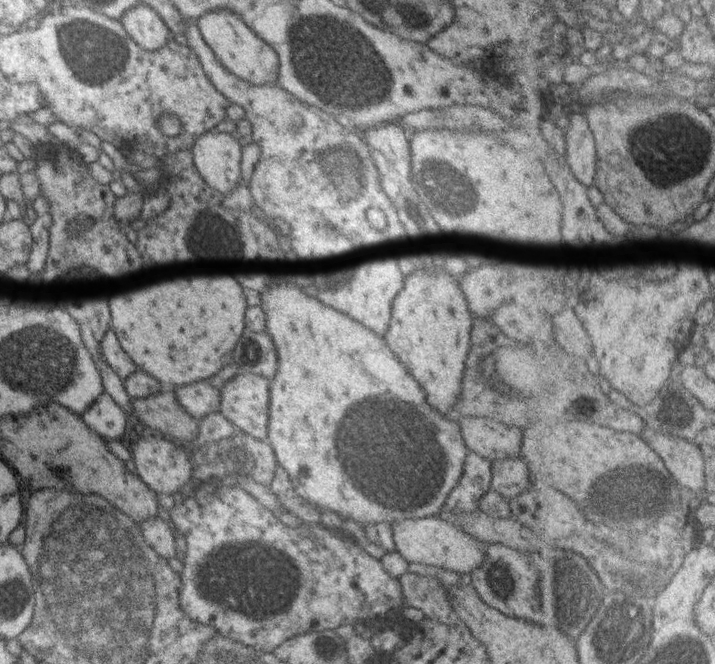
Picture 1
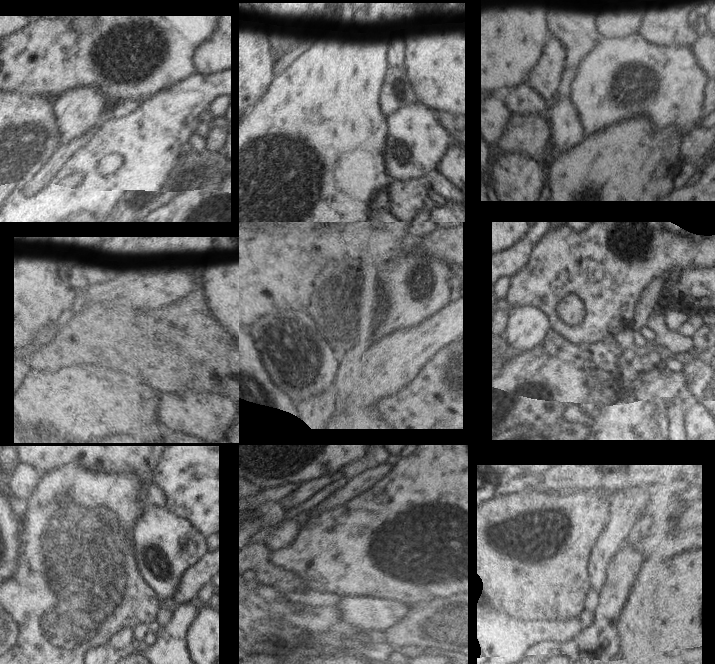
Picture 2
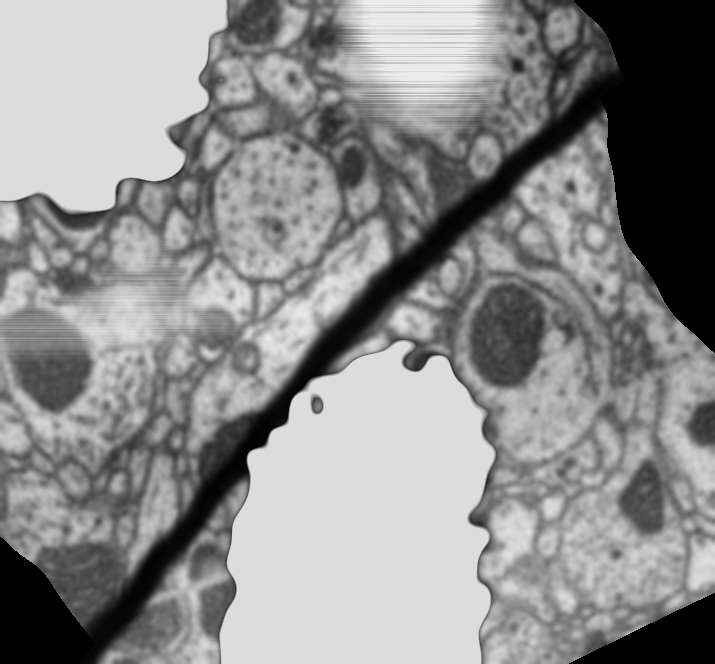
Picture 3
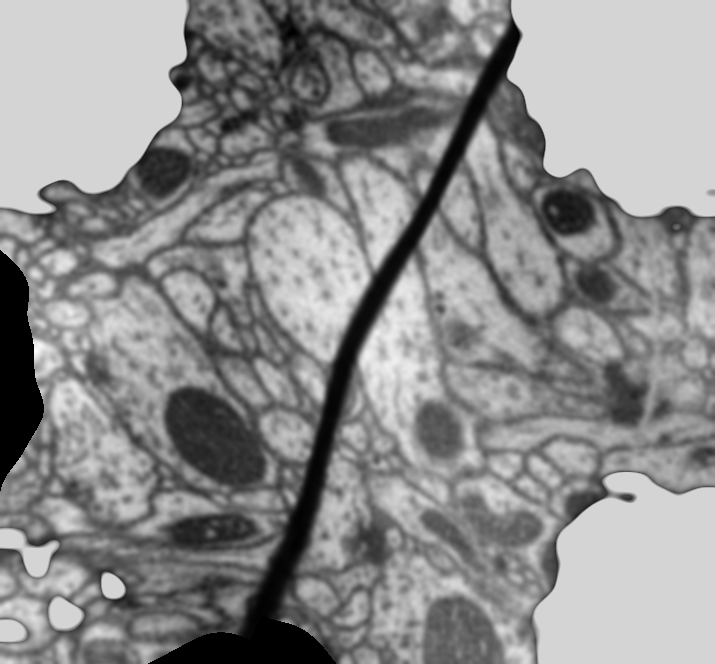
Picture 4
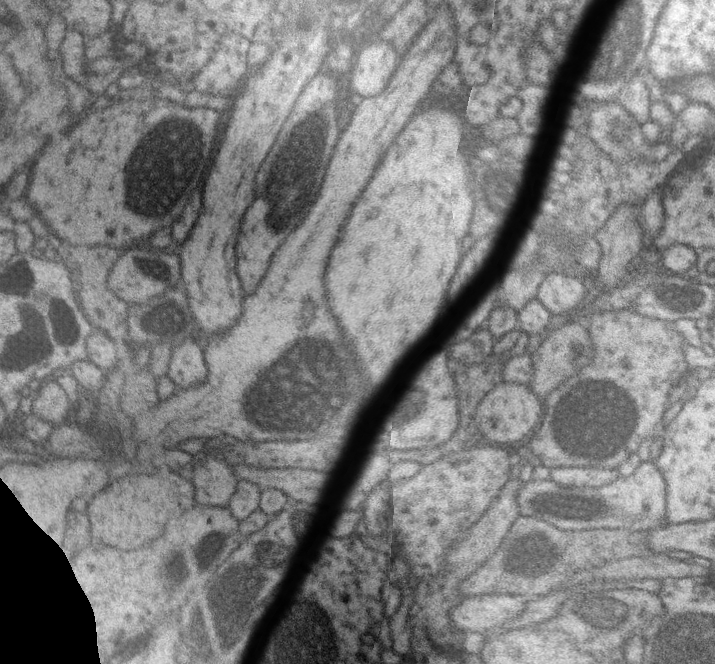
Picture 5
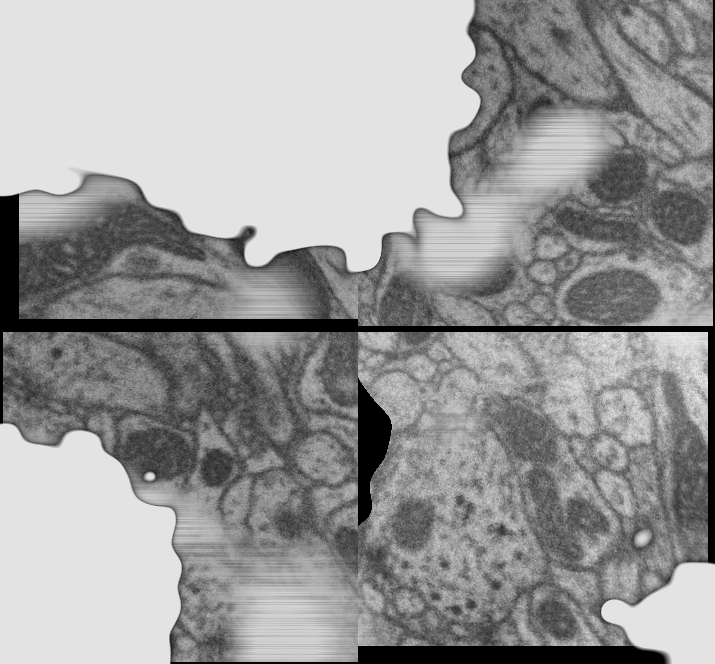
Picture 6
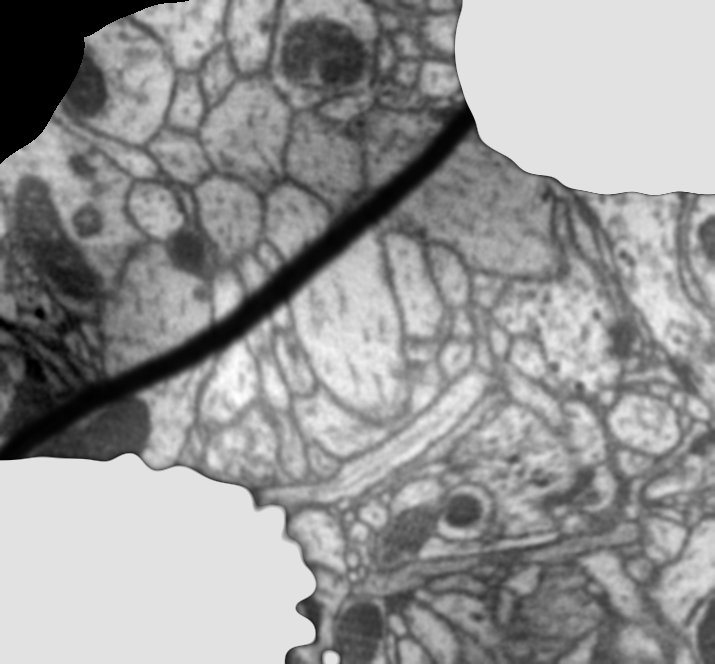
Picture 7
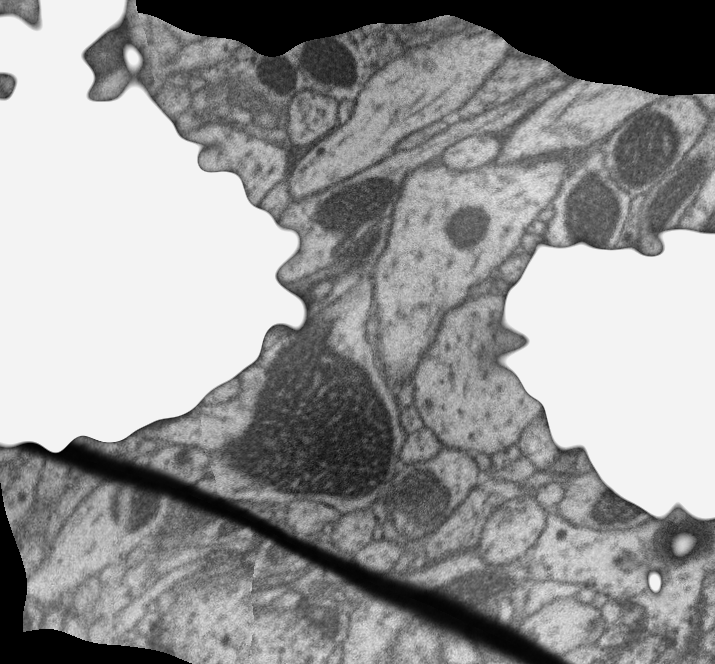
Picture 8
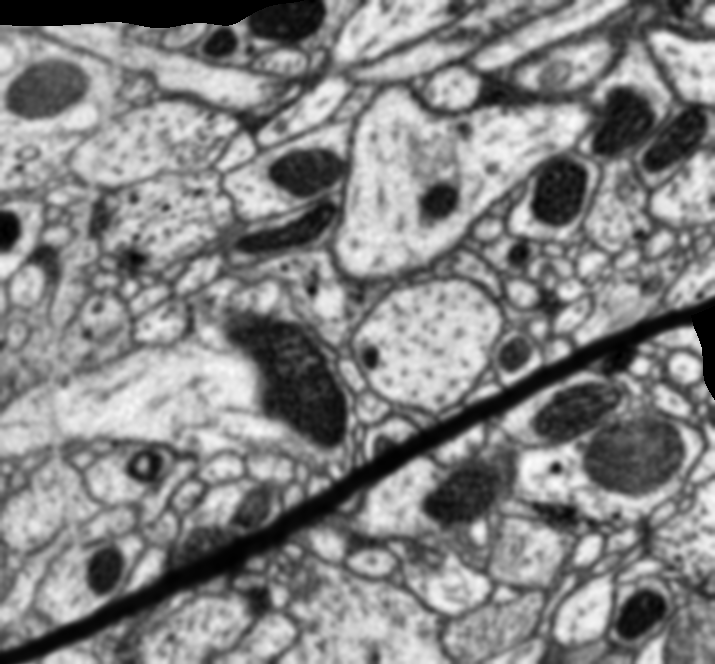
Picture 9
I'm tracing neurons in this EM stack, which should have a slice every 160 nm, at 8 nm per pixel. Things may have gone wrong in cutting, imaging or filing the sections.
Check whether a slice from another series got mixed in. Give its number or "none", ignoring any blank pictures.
7

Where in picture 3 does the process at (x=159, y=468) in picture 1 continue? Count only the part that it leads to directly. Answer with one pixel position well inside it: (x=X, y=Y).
(x=134, y=245)

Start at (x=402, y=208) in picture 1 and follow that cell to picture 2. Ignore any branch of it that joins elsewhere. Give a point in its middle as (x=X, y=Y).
(x=79, y=109)

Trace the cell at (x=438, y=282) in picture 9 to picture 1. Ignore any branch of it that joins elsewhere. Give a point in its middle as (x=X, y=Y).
(x=176, y=315)

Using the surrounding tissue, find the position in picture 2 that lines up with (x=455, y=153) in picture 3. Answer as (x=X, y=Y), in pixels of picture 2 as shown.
(x=538, y=335)

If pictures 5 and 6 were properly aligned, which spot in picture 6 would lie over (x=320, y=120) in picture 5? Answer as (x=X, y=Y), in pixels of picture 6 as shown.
(x=307, y=293)

